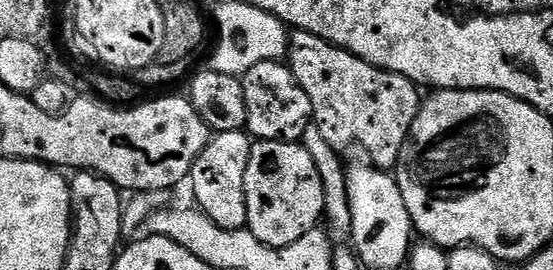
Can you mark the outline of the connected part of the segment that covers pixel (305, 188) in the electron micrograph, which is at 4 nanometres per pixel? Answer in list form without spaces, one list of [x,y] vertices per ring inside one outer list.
[[[268,141],[255,142],[250,148],[248,173],[244,177],[244,193],[248,201],[246,227],[260,241],[269,247],[287,247],[292,241],[300,241],[304,233],[315,230],[323,222],[325,211],[324,186],[316,162],[301,142]]]

